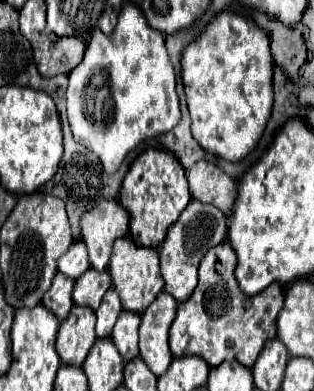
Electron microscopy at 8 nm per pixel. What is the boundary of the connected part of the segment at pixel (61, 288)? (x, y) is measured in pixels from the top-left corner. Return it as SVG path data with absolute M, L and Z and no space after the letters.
M56 273L50 289L42 297L42 305L46 309L50 309L60 321L64 321L64 317L68 317L68 313L70 313L70 309L74 305L72 287L74 287L72 279L68 279L62 273Z

